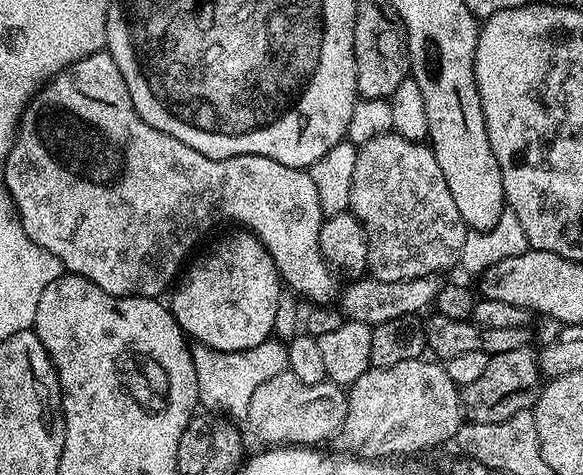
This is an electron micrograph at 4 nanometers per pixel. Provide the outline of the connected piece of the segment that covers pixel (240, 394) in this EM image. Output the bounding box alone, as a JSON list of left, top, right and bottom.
[191,338,288,418]

